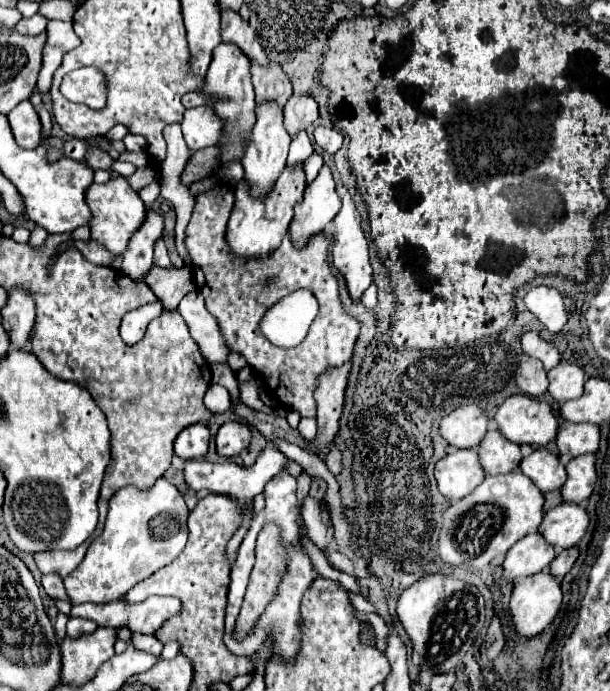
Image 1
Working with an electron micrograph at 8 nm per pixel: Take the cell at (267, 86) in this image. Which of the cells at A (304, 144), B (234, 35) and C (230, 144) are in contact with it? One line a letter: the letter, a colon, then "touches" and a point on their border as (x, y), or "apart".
A: apart
B: touches (261, 64)
C: touches (252, 83)

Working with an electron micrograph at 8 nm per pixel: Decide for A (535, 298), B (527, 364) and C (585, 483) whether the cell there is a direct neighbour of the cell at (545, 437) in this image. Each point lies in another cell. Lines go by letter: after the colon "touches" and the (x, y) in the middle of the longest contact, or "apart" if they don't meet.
A: apart
B: touches (530, 395)
C: apart

